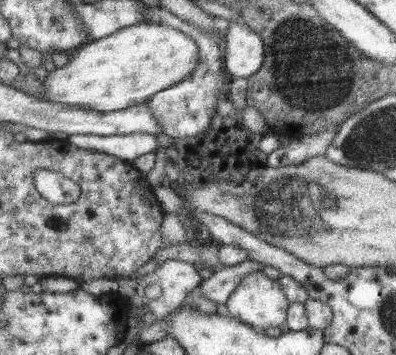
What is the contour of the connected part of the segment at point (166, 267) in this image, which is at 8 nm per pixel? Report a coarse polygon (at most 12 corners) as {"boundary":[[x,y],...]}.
{"boundary":[[164,260],[136,277],[130,302],[161,320],[201,284],[196,265]]}

